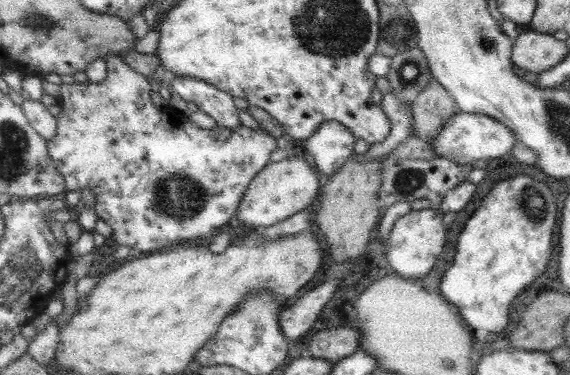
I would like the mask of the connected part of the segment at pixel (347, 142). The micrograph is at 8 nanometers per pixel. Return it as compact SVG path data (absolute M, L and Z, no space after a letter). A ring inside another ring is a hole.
M327 120L306 138L304 147L313 156L320 174L328 178L355 154L353 147L356 139L340 122Z

